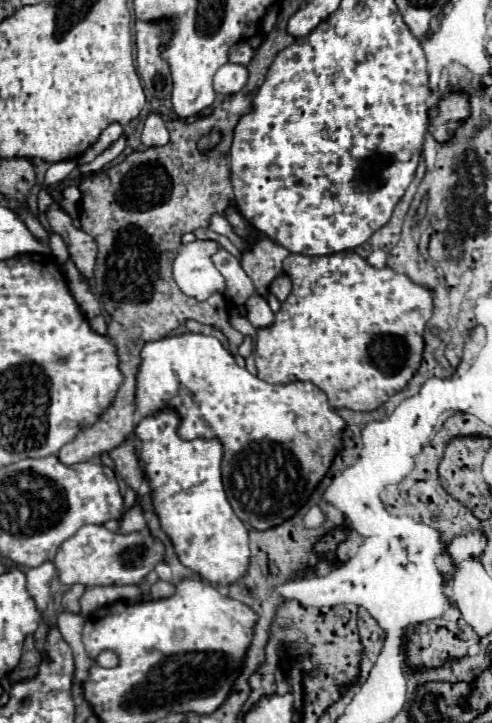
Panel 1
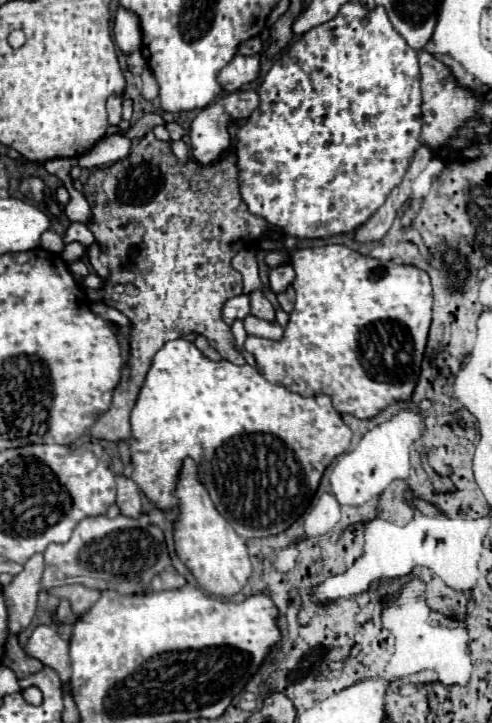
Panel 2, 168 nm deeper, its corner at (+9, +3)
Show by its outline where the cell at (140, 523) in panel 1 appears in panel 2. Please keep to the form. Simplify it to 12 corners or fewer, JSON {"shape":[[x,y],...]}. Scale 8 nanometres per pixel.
{"shape":[[117,476],[117,506],[123,516],[141,516],[141,492]]}

